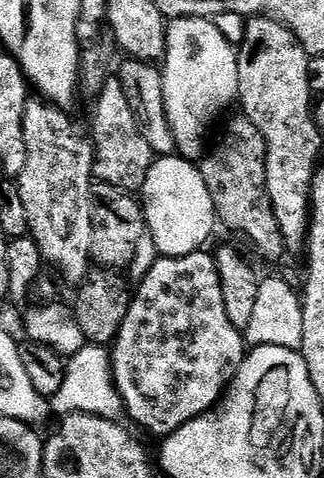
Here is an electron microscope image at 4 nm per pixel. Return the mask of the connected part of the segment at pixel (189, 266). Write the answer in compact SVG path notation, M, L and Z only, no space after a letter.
M203 250L192 254L184 254L183 256L162 256L152 266L152 270L148 270L148 274L140 281L137 288L128 306L128 314L120 326L118 336L114 339L110 353L110 368L117 388L116 396L122 399L127 414L144 431L151 432L152 435L158 436L157 438L165 438L172 435L176 430L180 430L180 426L184 426L196 419L197 416L209 412L222 399L226 389L234 381L234 375L238 373L244 362L248 345L240 329L232 326L232 322L228 322L228 313L224 310L224 294L220 290L220 274L216 274L216 262L209 251Z

